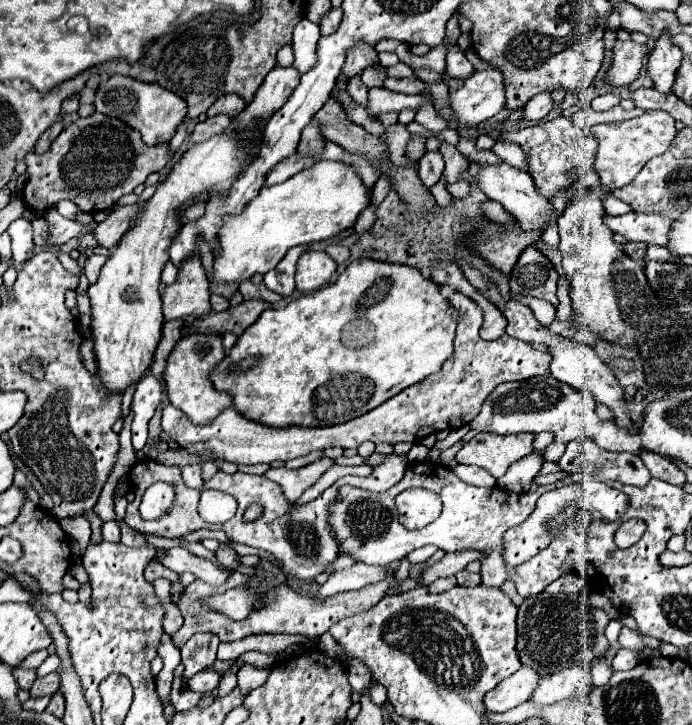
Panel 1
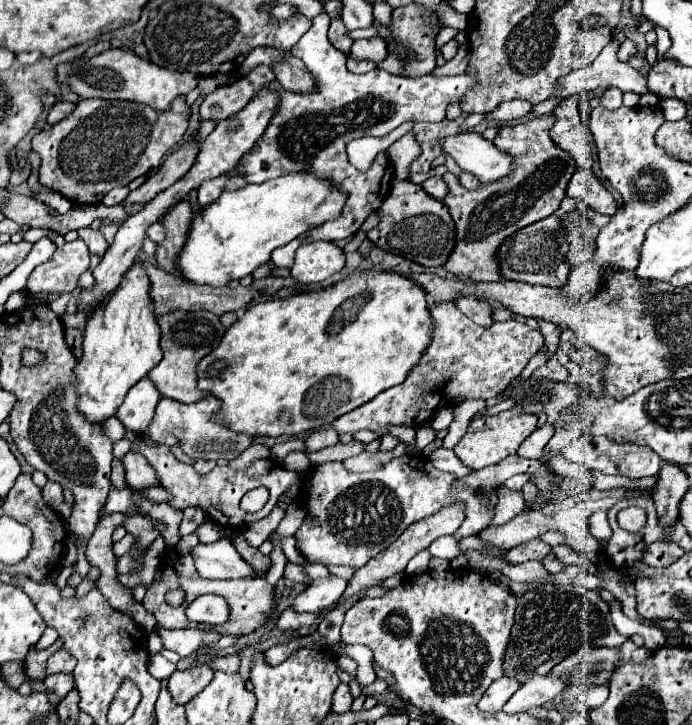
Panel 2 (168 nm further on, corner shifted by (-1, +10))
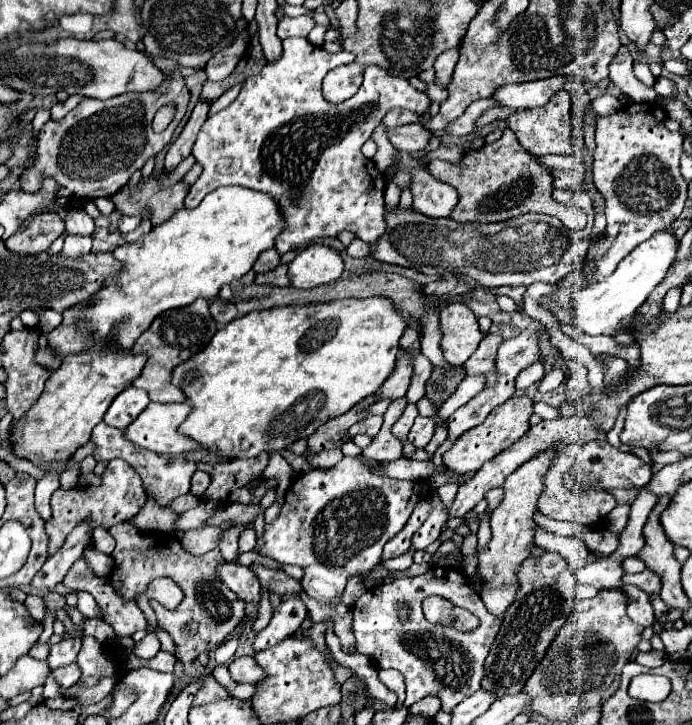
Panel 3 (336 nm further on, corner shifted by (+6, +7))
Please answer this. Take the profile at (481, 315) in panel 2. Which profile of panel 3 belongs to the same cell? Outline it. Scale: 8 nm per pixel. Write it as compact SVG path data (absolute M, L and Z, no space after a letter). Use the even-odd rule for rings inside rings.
M451 303L441 311L441 331L443 355L455 365L463 365L483 339L477 317L465 303Z

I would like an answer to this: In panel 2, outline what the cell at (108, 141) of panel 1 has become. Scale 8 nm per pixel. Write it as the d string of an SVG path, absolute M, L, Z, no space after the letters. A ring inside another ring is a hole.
M178 96L172 106L164 112L158 112L146 104L126 102L126 100L102 100L90 98L80 100L76 110L64 118L62 122L44 128L32 140L32 150L36 150L42 158L40 166L40 184L60 192L68 200L76 200L76 204L98 204L112 188L128 186L134 178L148 174L152 168L160 166L164 154L174 148L190 120L190 106L186 104L186 96Z

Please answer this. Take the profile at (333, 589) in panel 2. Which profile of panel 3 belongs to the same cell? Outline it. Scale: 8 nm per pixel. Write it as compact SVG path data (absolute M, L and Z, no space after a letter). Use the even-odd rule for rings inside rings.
M289 597L287 601L281 601L279 607L273 611L271 623L257 633L257 639L253 645L255 651L273 647L279 641L291 637L301 627L305 617L307 617L307 607L299 597Z

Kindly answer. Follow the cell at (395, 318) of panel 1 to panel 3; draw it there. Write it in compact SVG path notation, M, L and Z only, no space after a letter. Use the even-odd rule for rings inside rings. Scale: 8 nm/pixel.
M389 297L273 307L237 317L219 329L201 353L173 371L173 385L193 403L193 413L181 425L181 433L229 459L287 449L297 439L313 435L329 419L347 413L385 383L395 369L405 327L407 321Z

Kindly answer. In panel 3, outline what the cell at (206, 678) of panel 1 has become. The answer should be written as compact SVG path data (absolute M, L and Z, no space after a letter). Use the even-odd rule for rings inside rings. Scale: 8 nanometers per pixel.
M237 657L227 665L227 669L233 681L239 681L239 683L257 683L259 679L263 679L263 671L253 657Z

